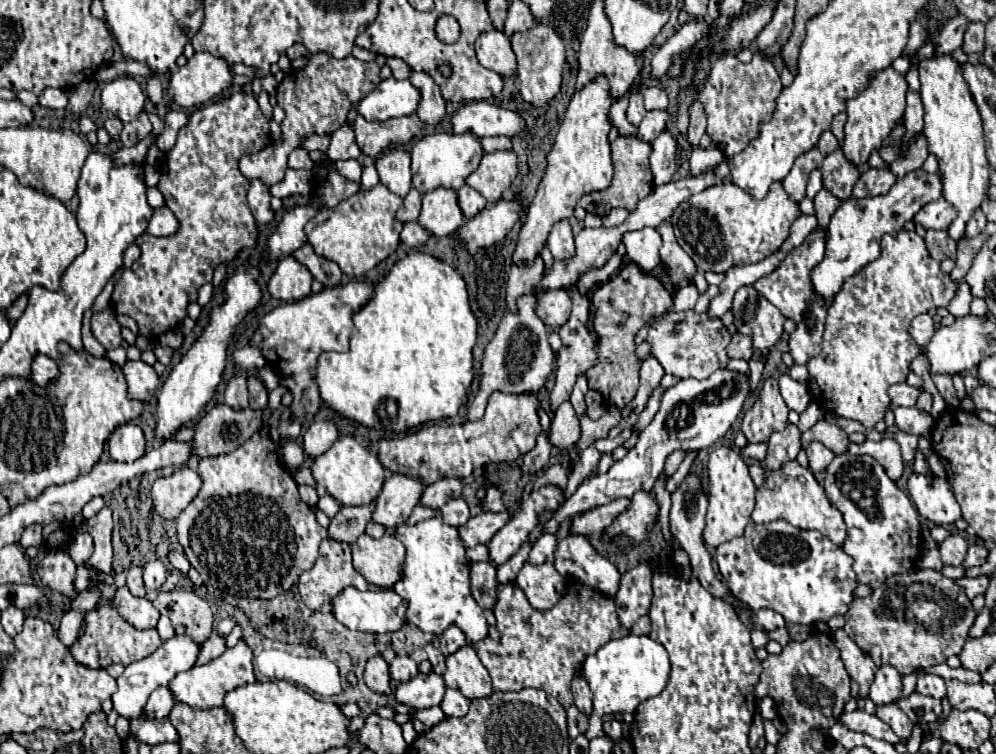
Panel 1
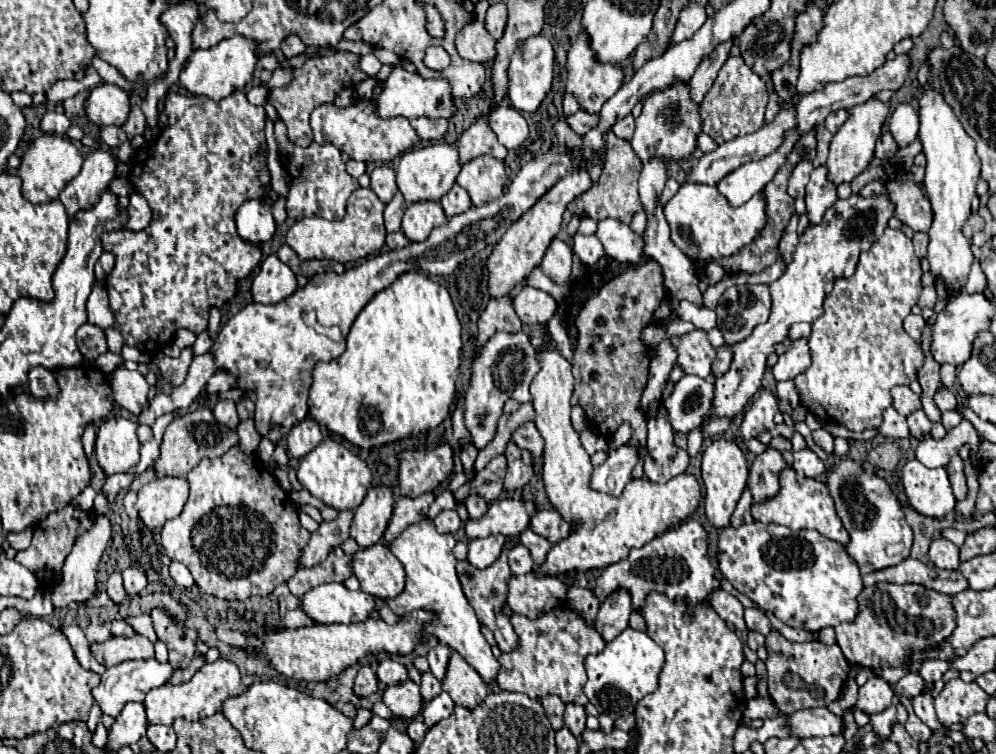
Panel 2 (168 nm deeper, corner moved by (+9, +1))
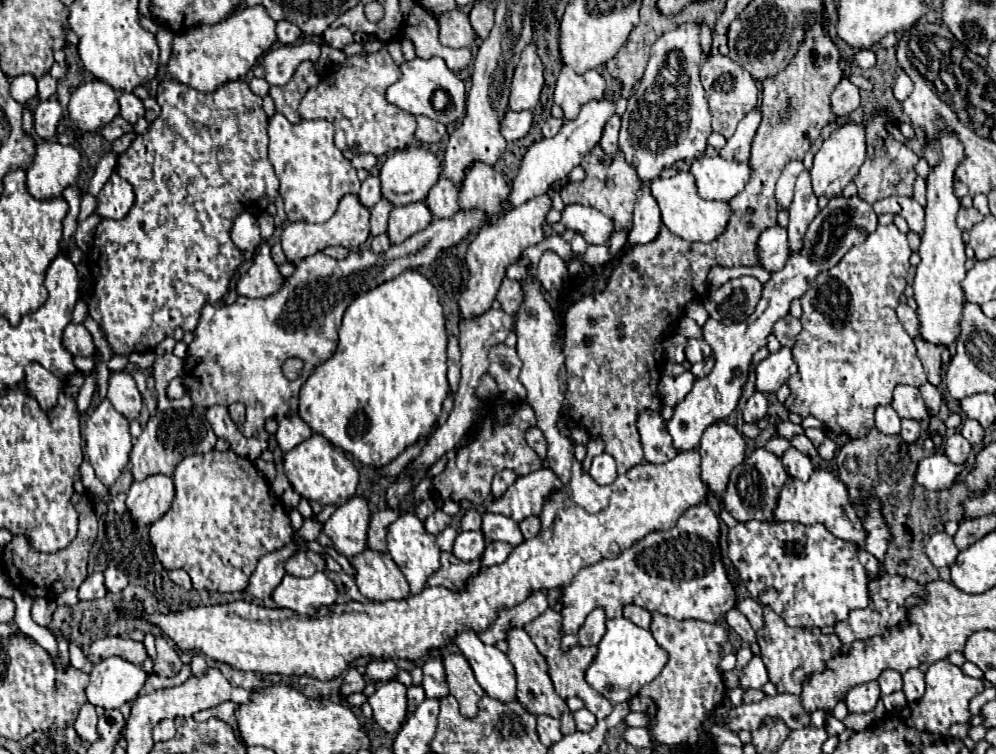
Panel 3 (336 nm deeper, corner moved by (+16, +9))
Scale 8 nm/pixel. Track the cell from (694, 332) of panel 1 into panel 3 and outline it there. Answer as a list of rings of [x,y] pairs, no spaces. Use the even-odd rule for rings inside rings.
[[[690,340],[690,342],[688,342],[688,346],[686,346],[686,358],[688,358],[692,364],[704,360],[704,350],[702,350],[702,346],[704,346],[702,340]]]

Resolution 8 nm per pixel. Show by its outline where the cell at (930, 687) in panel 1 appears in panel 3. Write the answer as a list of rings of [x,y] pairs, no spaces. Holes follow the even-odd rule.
[[[884,670],[878,678],[878,684],[880,684],[880,692],[886,696],[896,690],[902,690],[902,676],[896,670]]]

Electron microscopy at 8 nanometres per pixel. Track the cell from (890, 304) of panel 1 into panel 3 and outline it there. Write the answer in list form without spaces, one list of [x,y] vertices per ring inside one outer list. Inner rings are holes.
[[[888,224],[888,226],[878,226],[862,246],[854,246],[850,252],[846,252],[846,256],[828,272],[820,272],[820,276],[816,278],[816,286],[812,286],[802,300],[802,332],[796,336],[796,344],[792,348],[792,358],[796,360],[796,366],[798,371],[790,377],[788,380],[788,386],[790,386],[790,396],[786,398],[784,402],[784,408],[788,412],[794,412],[802,418],[806,416],[814,416],[822,422],[822,426],[826,428],[826,432],[834,434],[834,436],[850,436],[850,438],[864,438],[874,426],[874,410],[882,404],[890,404],[892,402],[892,390],[898,386],[898,384],[910,384],[910,386],[922,386],[926,382],[926,374],[924,374],[924,368],[920,364],[920,358],[916,356],[916,348],[914,348],[914,340],[904,332],[900,320],[896,318],[896,306],[898,306],[898,298],[902,296],[904,288],[906,288],[906,272],[910,268],[910,258],[912,250],[908,246],[908,238],[906,234],[902,234],[894,224]]]

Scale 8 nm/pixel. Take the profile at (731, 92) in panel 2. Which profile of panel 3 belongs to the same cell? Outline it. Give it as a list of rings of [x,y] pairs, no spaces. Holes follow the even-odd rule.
[[[712,54],[710,58],[702,62],[700,78],[702,78],[704,90],[708,96],[708,104],[710,104],[712,130],[722,134],[724,138],[730,138],[736,132],[738,122],[758,104],[756,82],[744,68],[740,68],[736,62],[732,62],[728,56],[722,56],[722,54]]]

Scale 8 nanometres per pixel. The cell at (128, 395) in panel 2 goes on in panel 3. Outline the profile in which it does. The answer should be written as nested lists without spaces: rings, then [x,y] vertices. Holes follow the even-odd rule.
[[[114,372],[110,374],[110,388],[108,388],[108,400],[112,406],[122,414],[128,416],[128,420],[136,420],[142,408],[142,398],[136,388],[134,378],[128,372]]]

